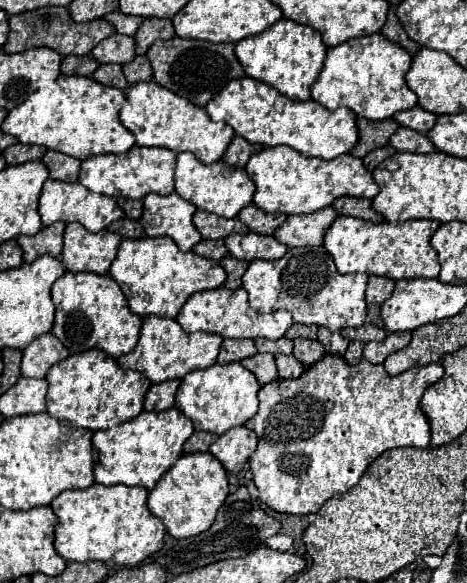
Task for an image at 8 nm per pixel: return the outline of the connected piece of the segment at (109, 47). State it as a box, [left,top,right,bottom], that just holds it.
[91,34,135,64]

